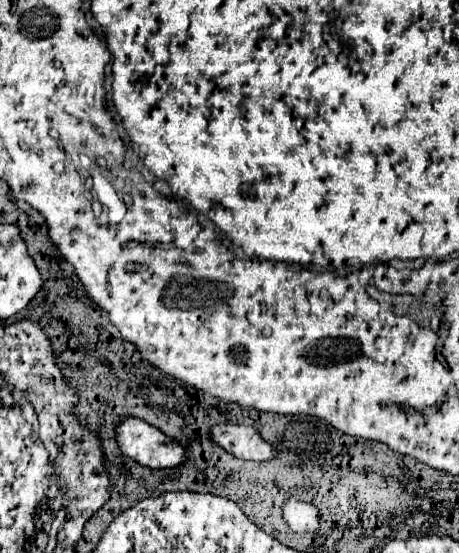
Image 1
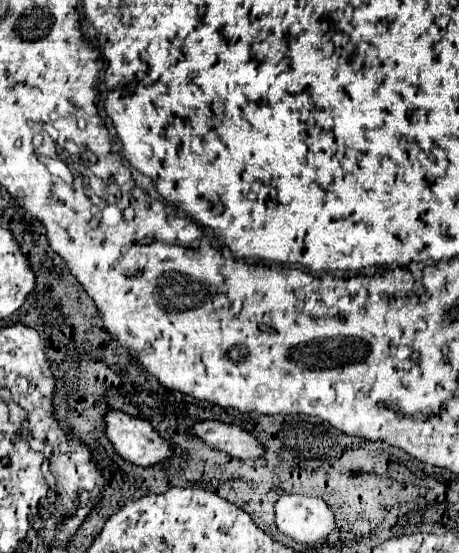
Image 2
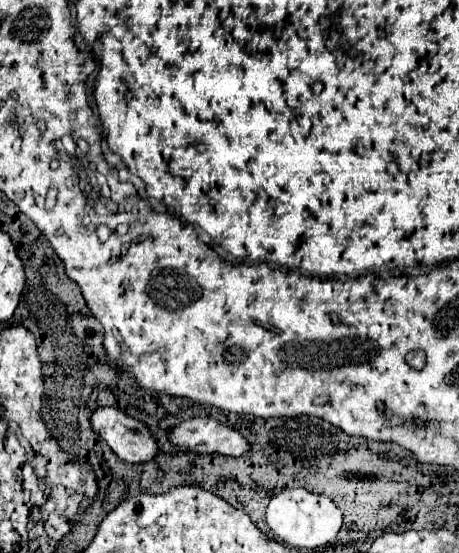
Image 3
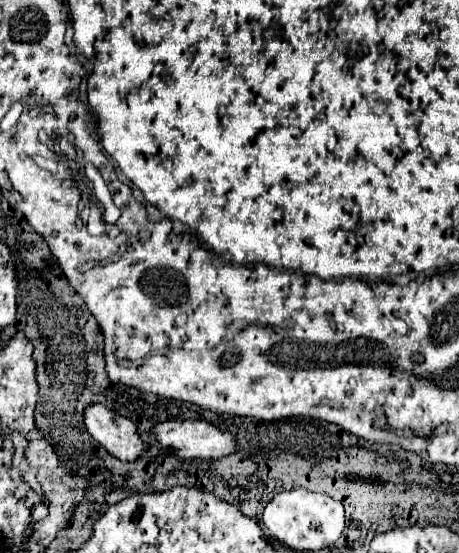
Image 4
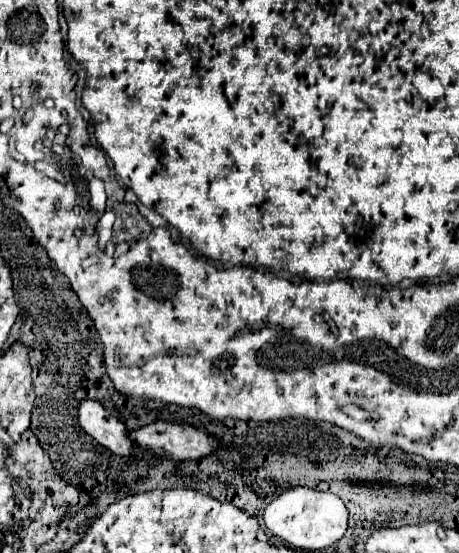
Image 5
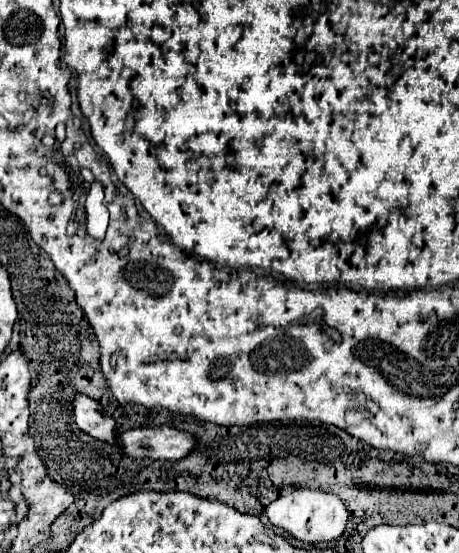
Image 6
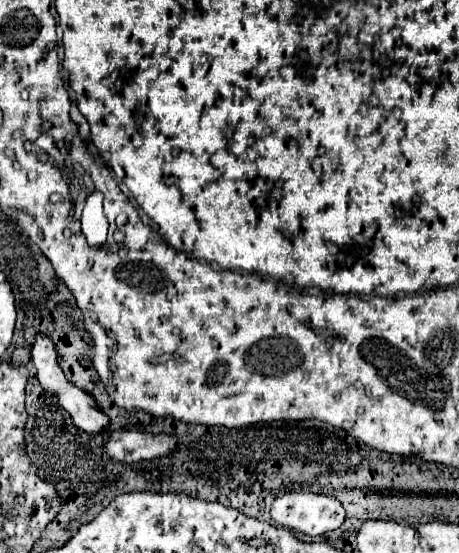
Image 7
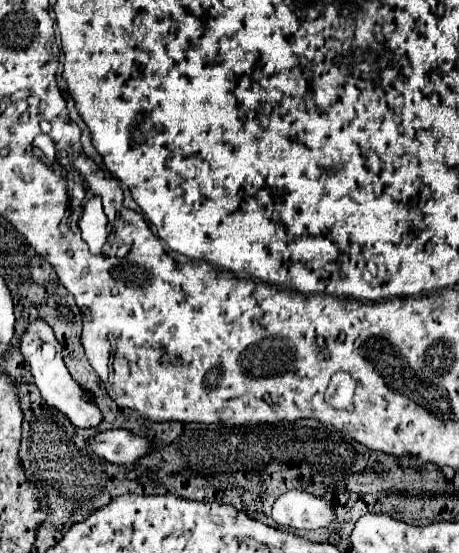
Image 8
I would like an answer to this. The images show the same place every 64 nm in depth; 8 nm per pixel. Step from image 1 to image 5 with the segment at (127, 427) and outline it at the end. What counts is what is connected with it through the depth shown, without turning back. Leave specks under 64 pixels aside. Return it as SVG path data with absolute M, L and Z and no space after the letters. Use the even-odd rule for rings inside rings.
M84 400L80 404L80 426L98 444L108 448L116 456L130 456L134 452L132 438L122 420L110 414L100 402Z

